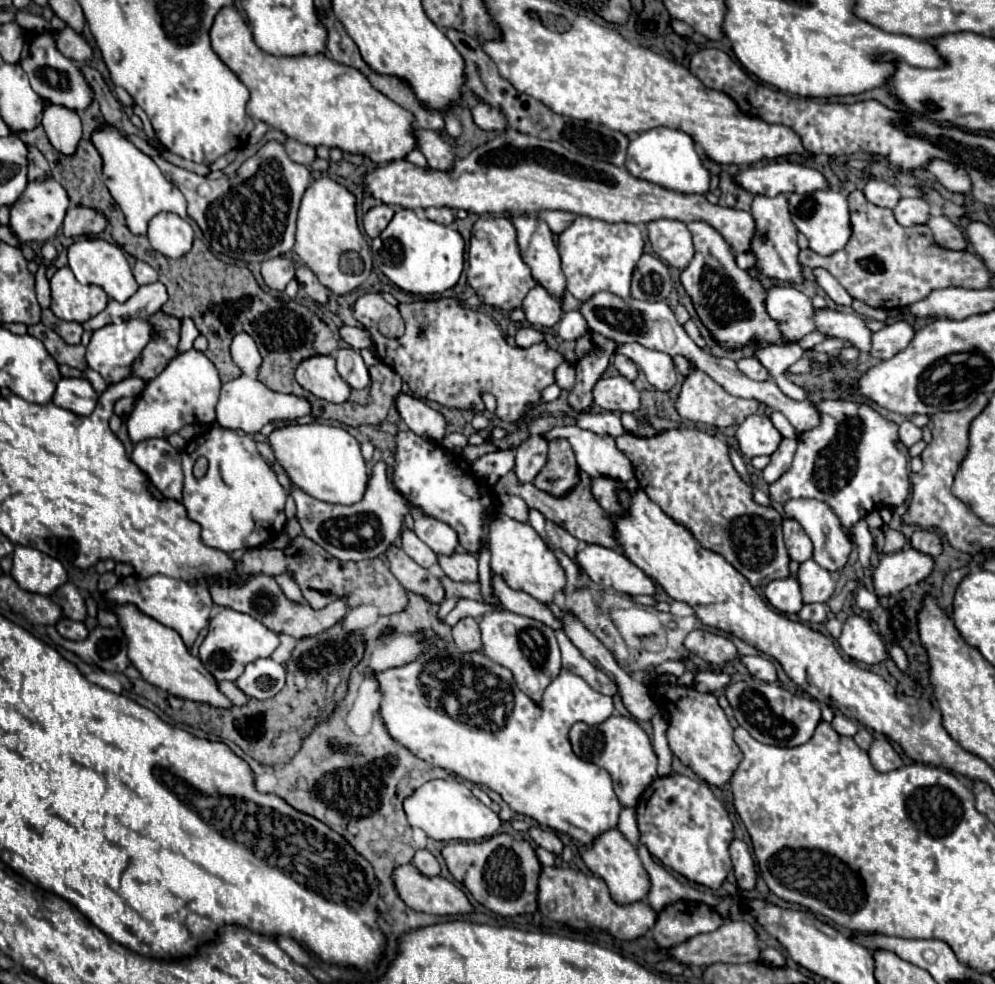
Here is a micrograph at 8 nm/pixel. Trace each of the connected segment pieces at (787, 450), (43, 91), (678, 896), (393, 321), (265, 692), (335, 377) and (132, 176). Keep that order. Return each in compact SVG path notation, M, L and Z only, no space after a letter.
M782 438L780 446L776 448L776 452L770 456L772 458L770 464L764 468L764 480L768 484L774 482L774 480L778 480L790 468L794 450L796 450L796 440L794 438Z
M34 32L28 34L24 50L22 50L20 66L26 70L34 92L44 102L60 104L60 106L66 106L66 108L72 108L72 110L86 110L92 104L94 92L92 92L90 84L86 82L84 74L78 70L78 66L58 52L58 48L54 46L54 36L50 32L42 32L42 36L40 34L34 36Z
M638 846L638 856L640 856L642 866L646 868L646 872L650 876L648 902L658 912L676 900L698 900L698 902L704 902L708 906L718 906L726 898L726 896L700 892L700 890L694 890L692 886L680 884L670 872L666 872L658 862L654 862L654 858L650 856L650 852L644 846Z
M378 292L364 294L354 304L354 318L366 326L376 328L388 338L400 338L404 334L404 320L396 306L388 304Z
M260 658L246 666L244 674L238 678L238 688L258 700L274 698L286 682L286 670L282 664L274 662L272 658Z
M334 356L308 358L296 368L296 380L304 390L326 402L342 404L350 396L350 386L342 382Z
M106 126L104 130L92 134L92 142L104 160L104 182L112 198L124 212L126 226L132 234L146 236L148 222L160 212L174 212L178 216L186 216L186 200L182 192L174 184L170 184L162 176L158 166L152 162L152 158L142 154L132 142L128 142L122 132L118 132L114 126Z

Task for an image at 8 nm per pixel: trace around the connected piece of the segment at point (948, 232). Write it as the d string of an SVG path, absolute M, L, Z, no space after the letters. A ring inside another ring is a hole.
M944 216L930 218L926 222L926 226L932 230L936 246L946 248L946 250L964 250L966 248L966 240L964 240L962 232Z

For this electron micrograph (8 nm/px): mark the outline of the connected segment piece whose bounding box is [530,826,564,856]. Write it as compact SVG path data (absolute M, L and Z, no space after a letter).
M532 826L532 828L530 828L530 836L532 836L532 840L534 840L538 846L546 848L548 852L554 852L554 854L560 856L562 850L564 850L562 840L560 840L552 830L542 830L542 828Z

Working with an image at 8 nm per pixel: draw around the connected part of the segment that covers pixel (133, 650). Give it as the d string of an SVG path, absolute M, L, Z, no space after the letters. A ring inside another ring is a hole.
M130 604L116 608L116 614L118 614L120 626L130 642L130 650L128 650L130 662L138 668L138 672L142 674L142 678L146 682L150 682L152 686L156 686L172 696L184 698L184 700L204 702L214 708L232 708L234 706L232 700L220 692L218 680L202 666L202 660L190 654L190 650L186 648L186 644L182 642L178 632L162 626L160 622L156 622L150 616L138 614L138 608L130 606Z

